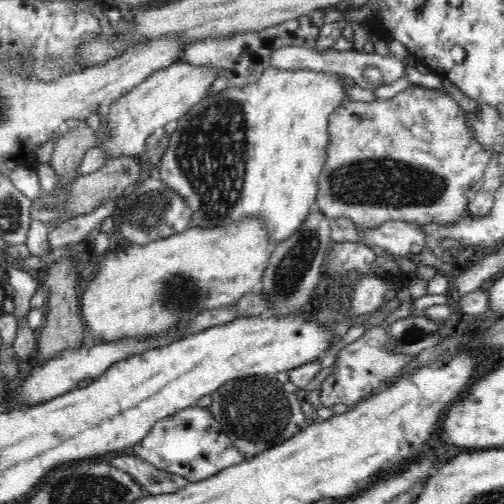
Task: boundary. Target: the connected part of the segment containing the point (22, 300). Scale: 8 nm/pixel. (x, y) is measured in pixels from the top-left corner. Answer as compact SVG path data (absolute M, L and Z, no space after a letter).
M8 265L5 271L8 274L10 286L14 288L12 299L15 304L15 309L13 315L18 319L20 326L23 326L26 324L26 317L31 308L30 298L36 294L40 286L30 273L18 269L18 267Z

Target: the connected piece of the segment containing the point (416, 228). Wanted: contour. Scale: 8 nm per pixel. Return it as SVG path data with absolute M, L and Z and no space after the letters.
M389 220L379 227L360 229L364 245L379 246L383 251L412 258L425 247L425 234L420 224Z

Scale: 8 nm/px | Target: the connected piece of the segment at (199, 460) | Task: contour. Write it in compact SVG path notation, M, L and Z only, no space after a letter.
M196 405L156 422L152 431L132 447L141 460L192 483L207 480L224 468L242 464L246 460L245 454L234 447L222 426L210 415L209 408Z

